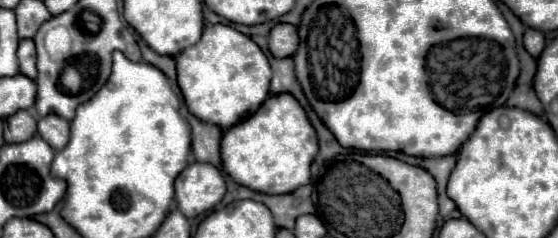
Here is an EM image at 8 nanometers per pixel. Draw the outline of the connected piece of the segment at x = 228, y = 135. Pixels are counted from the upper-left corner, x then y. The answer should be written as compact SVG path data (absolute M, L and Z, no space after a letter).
M269 96L247 120L223 132L221 160L225 172L241 186L265 194L287 194L309 184L309 166L317 154L317 134L295 96Z

